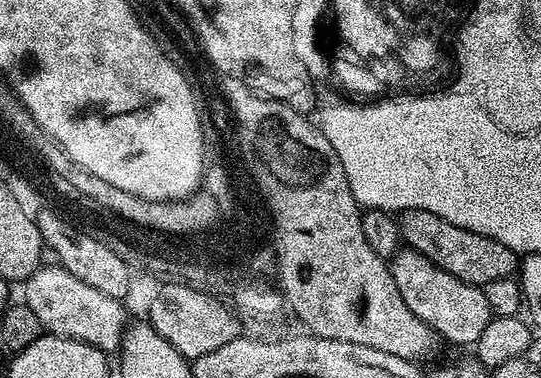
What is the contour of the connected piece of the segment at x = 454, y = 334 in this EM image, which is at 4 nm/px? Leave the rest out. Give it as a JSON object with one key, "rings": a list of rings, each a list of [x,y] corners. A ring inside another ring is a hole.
{"rings":[[[409,247],[399,248],[398,252],[388,261],[392,279],[396,279],[396,288],[400,291],[400,299],[408,303],[408,311],[416,315],[428,327],[438,332],[443,342],[451,341],[454,345],[473,347],[483,334],[484,327],[491,320],[488,302],[484,300],[481,288],[469,285],[456,275],[448,275],[436,263],[432,263],[424,255]]]}

